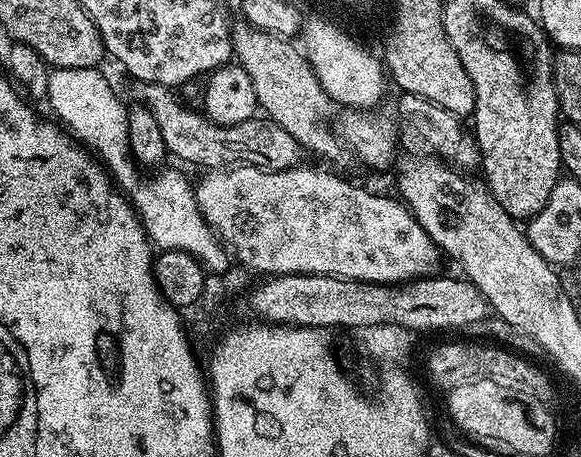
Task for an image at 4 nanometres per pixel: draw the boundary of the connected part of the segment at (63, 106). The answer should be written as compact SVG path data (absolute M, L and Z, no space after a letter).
M99 67L51 69L46 104L56 111L55 119L68 135L101 160L108 156L108 132L120 132L120 120L128 119L128 108L116 97L111 82L100 71Z

